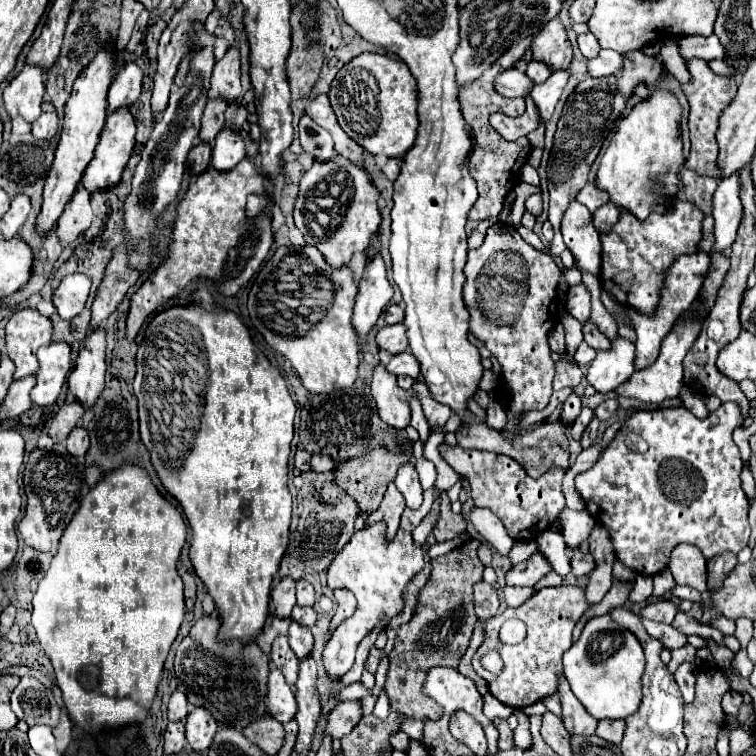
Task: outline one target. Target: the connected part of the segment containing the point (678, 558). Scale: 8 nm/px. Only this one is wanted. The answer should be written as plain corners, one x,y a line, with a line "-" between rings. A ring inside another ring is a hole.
682,543
672,551
668,569
672,571
674,581
678,585
694,587
700,593
704,593
708,589
706,587
706,579
708,579
706,563
708,563
706,557
694,545

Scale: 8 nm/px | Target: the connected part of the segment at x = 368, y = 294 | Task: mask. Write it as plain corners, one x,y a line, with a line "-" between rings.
376,253
376,257
364,269
354,303
352,323
360,337
364,337
374,327
376,319
386,309
390,299
392,299
392,285
386,279
386,265
382,261
382,255

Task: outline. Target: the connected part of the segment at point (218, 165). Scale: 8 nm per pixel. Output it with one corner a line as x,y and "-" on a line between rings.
224,127
212,143
212,165
218,171
234,169
246,157
246,145
240,133

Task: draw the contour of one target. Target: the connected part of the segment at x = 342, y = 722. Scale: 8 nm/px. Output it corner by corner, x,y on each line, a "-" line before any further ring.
346,701
346,703
338,703
328,719
326,719
326,727
324,727
324,737
330,737
332,741
334,739
342,739
344,735
348,735
354,725
362,719
362,713
360,713
360,701

